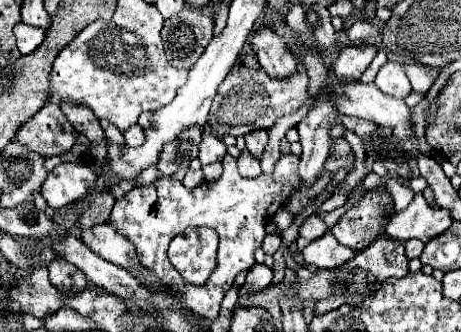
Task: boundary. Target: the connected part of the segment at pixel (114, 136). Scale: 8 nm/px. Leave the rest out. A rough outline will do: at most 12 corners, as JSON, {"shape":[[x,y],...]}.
{"shape":[[101,121],[107,141],[123,145],[123,135],[109,121]]}

